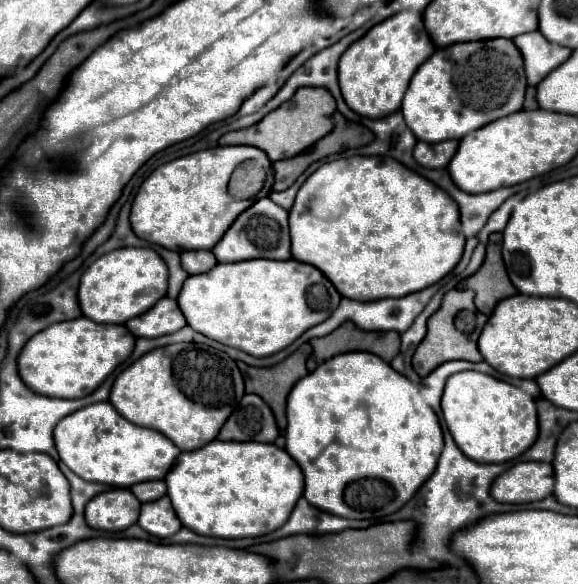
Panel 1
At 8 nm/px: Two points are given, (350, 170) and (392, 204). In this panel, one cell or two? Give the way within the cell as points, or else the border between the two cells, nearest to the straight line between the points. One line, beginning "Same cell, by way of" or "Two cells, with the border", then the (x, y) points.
Same cell, by way of (357, 173), (362, 191)

